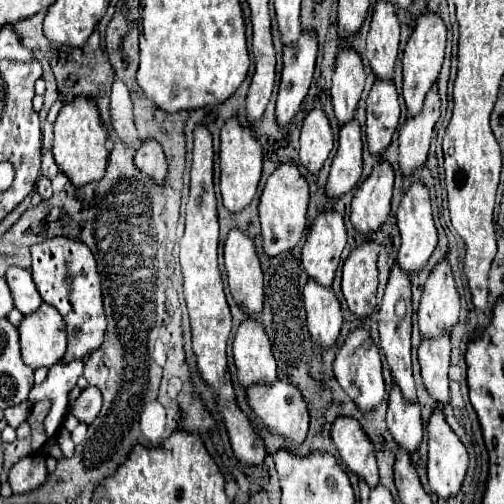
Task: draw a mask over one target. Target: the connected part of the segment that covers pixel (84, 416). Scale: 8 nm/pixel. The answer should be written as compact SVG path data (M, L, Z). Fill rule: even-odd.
M87 386L81 396L71 404L71 412L85 424L91 424L101 410L101 392L95 386Z

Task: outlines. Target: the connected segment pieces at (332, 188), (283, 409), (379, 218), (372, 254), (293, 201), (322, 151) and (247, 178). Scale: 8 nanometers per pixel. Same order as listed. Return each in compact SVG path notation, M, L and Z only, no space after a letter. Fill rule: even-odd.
M351 120L341 128L339 148L337 148L333 164L331 164L331 174L329 174L329 182L327 182L327 192L329 192L331 200L341 198L361 178L361 166L363 166L361 146L363 146L361 128L359 128L357 120Z
M281 378L273 382L257 382L247 392L247 400L249 400L251 410L273 430L273 434L279 434L287 446L295 446L305 440L307 428L309 428L309 410L295 382L281 380Z
M379 158L373 166L373 172L357 188L351 202L351 222L355 230L369 236L381 228L391 210L393 196L393 166Z
M369 240L359 244L343 262L343 294L349 310L359 318L373 314L377 294L379 244Z
M291 160L281 162L275 172L269 176L259 202L259 218L263 228L263 252L267 256L277 256L283 250L291 250L299 238L303 236L303 230L307 228L307 204L309 204L309 190L307 180L299 172L297 164Z
M313 108L303 120L299 160L309 172L317 174L325 158L329 156L331 148L333 148L333 132L329 118L323 110Z
M235 116L225 122L221 128L221 196L223 204L229 212L239 212L245 208L257 192L257 184L261 178L261 164L263 164L263 148L259 140L253 136L251 126L239 122Z

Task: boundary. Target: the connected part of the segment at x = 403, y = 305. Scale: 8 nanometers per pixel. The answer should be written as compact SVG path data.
M397 262L391 268L391 276L379 308L379 336L381 336L381 348L385 352L393 378L401 386L403 396L407 400L413 400L415 382L411 376L411 280L409 280L409 274L405 274L405 270L399 268Z

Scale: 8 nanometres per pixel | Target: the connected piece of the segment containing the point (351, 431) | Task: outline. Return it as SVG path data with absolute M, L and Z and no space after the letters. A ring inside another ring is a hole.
M337 418L331 428L331 438L341 454L341 460L363 478L371 488L377 486L377 460L375 448L355 418Z

